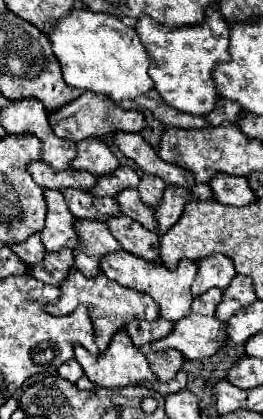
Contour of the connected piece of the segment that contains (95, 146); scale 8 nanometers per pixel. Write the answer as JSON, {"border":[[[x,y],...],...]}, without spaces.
{"border":[[[82,139],[76,143],[76,149],[78,153],[72,161],[72,167],[76,167],[76,171],[90,171],[92,175],[100,177],[120,165],[108,145],[100,139]]]}

